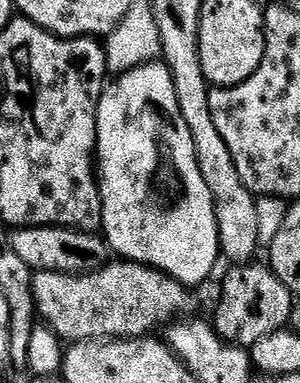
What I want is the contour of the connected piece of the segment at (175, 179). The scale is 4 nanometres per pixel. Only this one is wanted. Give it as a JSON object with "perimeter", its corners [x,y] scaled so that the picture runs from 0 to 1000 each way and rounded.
{"perimeter":[[[543,162],[480,167],[433,188],[400,191],[390,209],[353,227],[330,266],[323,290],[323,394],[317,399],[317,446],[330,462],[337,493],[337,535],[343,538],[343,614],[363,632],[367,650],[393,671],[453,679],[460,689],[493,689],[500,700],[523,700],[553,710],[570,726],[620,747],[670,742],[710,710],[723,679],[737,668],[730,601],[717,580],[717,538],[703,517],[703,496],[690,496],[690,475],[677,475],[677,454],[663,454],[663,423],[650,413],[650,371],[637,371],[637,339],[623,339],[623,319],[610,319],[610,298],[597,287],[597,256],[583,256],[583,214],[570,204],[563,178]]]}

